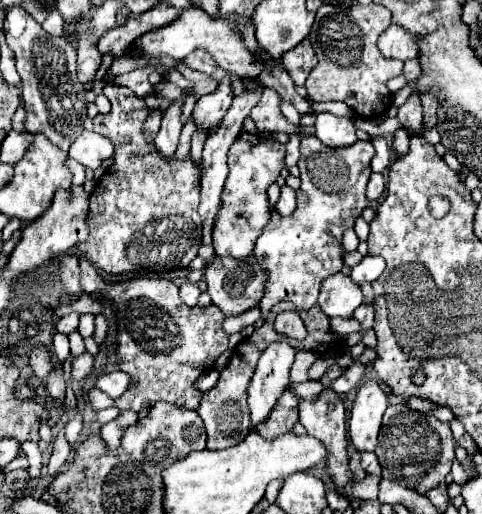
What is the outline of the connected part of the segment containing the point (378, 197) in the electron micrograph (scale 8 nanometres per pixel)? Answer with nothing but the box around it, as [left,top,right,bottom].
[366,173,384,205]

